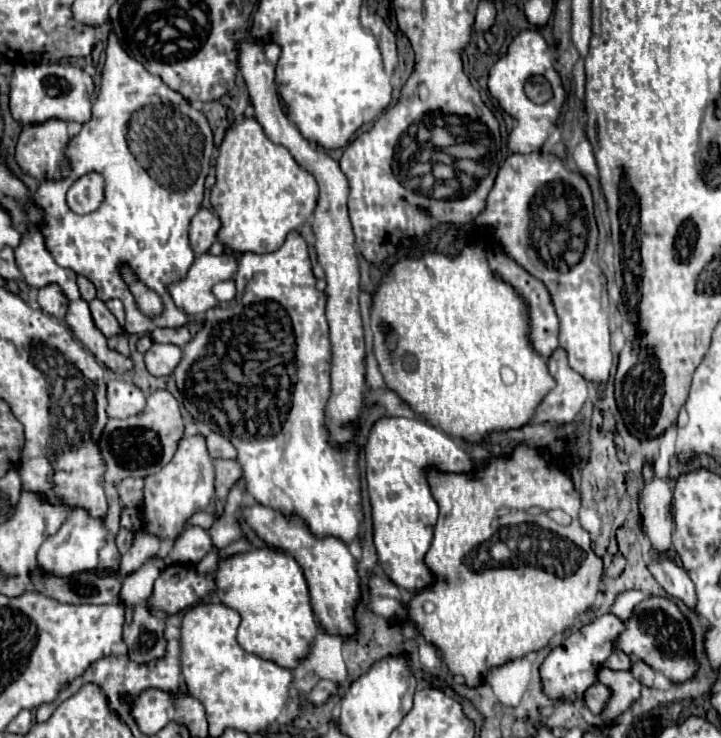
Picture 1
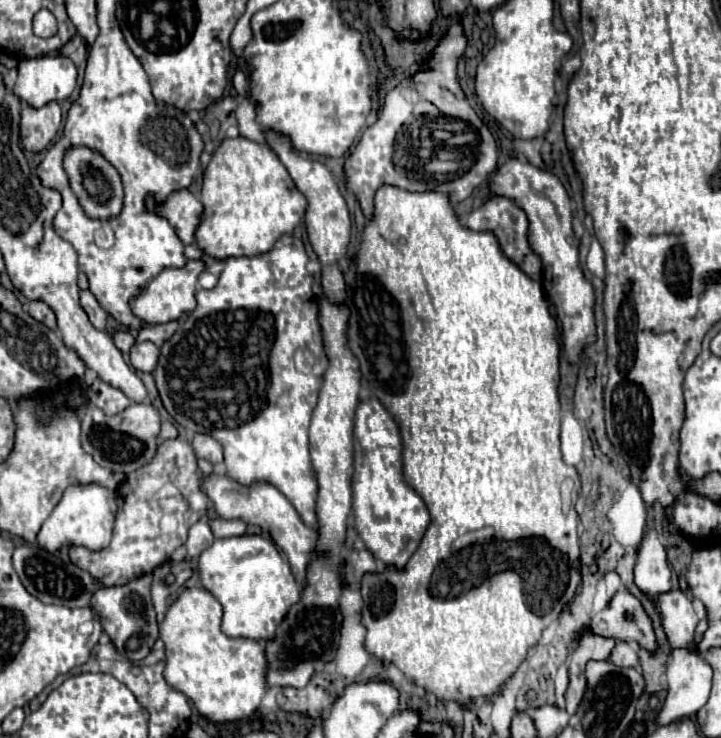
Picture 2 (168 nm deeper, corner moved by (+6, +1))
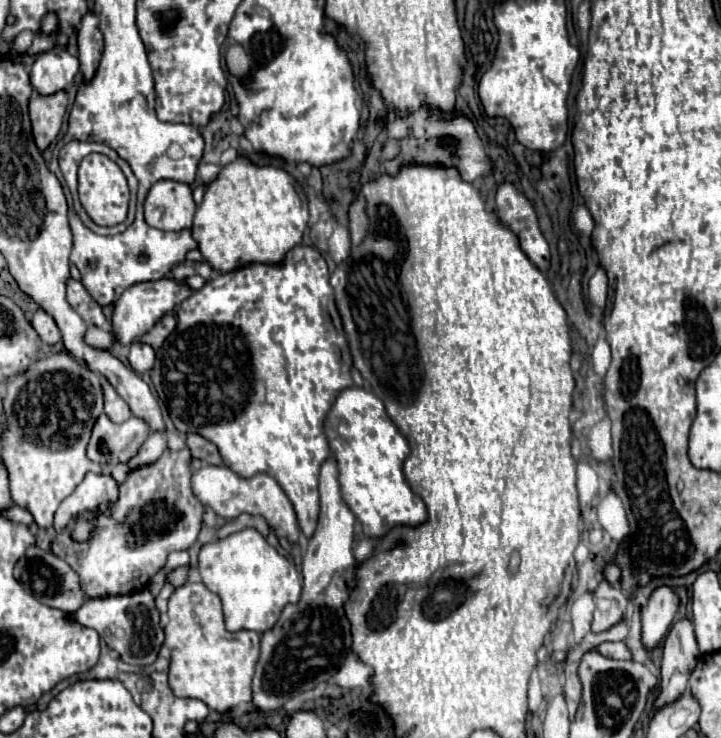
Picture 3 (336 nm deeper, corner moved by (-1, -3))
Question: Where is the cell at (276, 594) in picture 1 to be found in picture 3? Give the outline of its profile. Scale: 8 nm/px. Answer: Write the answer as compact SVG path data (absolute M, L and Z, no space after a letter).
M247 528L245 532L235 532L233 536L227 536L225 540L213 540L211 544L203 546L199 552L199 574L203 578L203 584L215 592L221 602L223 602L223 612L225 612L225 628L229 632L239 632L239 630L253 630L257 634L263 634L271 630L283 608L287 604L297 604L301 596L301 586L303 578L297 572L295 564L291 564L285 556L281 556L257 530Z

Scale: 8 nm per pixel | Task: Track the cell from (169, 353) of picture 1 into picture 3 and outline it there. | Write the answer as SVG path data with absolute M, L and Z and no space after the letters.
M133 342L129 352L129 364L135 372L149 372L155 364L155 350L143 342Z

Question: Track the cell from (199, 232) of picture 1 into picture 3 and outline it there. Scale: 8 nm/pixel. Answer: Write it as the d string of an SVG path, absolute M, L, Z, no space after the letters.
M159 180L145 198L145 222L159 230L189 230L195 214L195 202L187 184Z

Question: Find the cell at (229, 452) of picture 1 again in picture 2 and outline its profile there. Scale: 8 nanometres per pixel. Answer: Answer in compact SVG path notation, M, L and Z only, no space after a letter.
M196 434L192 438L192 448L198 458L208 460L210 464L222 462L222 446L208 434Z

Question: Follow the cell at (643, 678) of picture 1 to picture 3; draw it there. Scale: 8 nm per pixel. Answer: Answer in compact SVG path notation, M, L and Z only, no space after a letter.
M605 642L597 648L597 652L603 654L605 658L615 658L615 660L629 660L631 658L631 652L625 642Z

